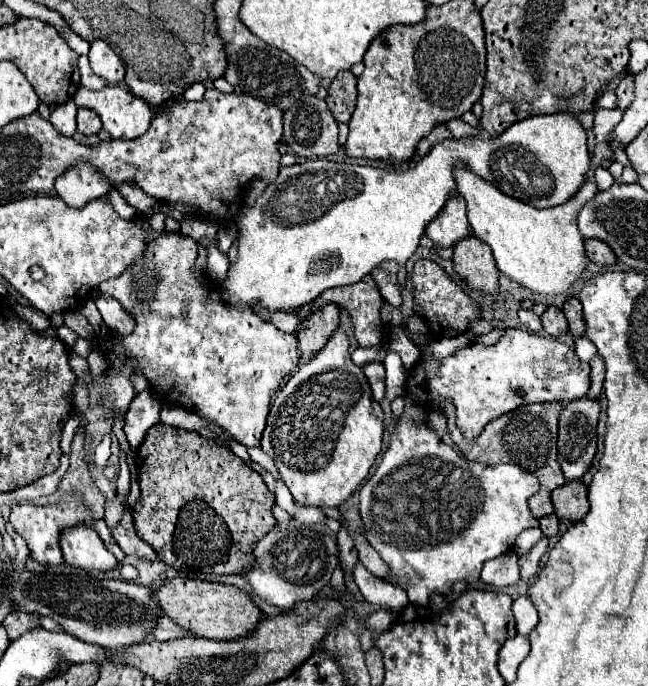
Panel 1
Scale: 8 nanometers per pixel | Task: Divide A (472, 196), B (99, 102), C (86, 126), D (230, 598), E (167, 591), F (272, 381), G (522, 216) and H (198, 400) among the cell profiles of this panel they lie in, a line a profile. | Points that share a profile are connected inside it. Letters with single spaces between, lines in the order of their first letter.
A G
B
C
D E
F H

